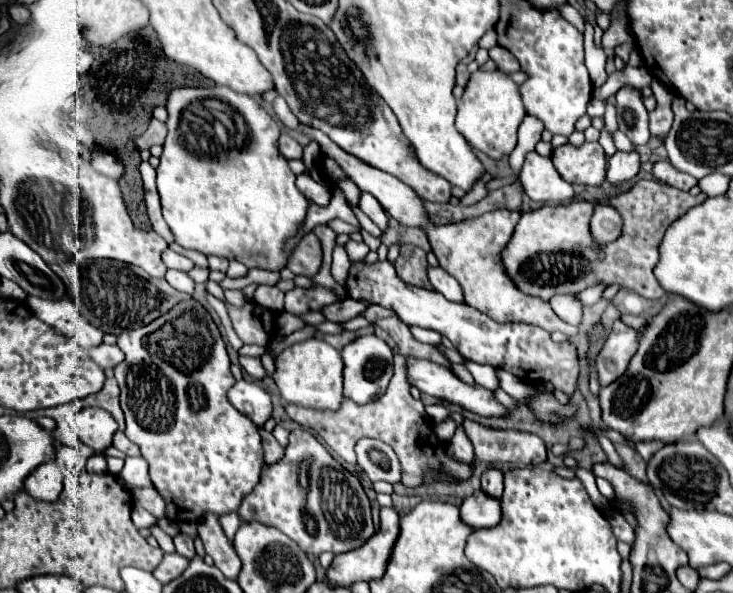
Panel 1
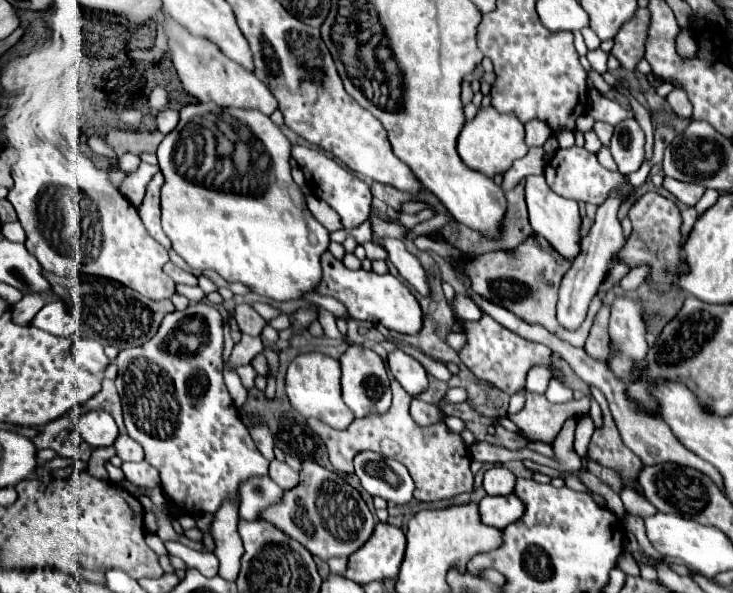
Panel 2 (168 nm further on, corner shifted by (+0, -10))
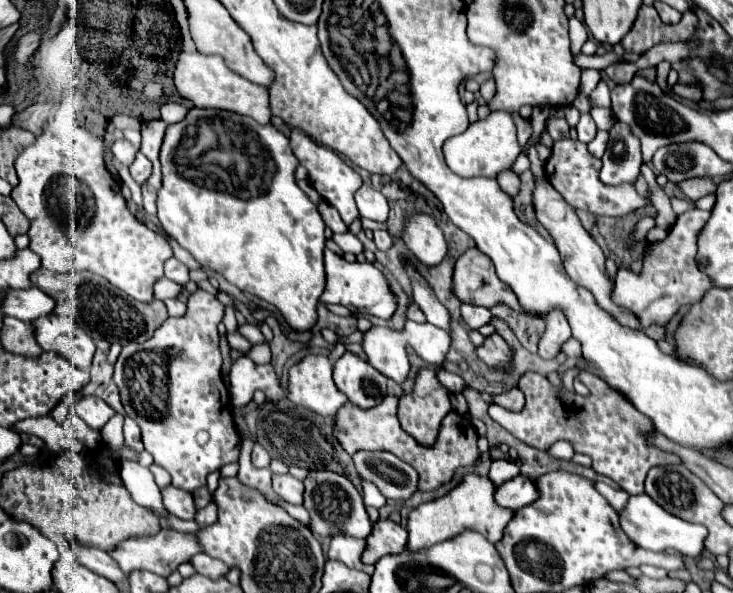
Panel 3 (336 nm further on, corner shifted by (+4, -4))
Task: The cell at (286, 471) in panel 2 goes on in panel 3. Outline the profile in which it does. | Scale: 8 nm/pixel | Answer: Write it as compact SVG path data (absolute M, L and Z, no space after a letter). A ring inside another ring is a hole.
M273 474L273 490L287 502L303 502L303 482L291 474Z

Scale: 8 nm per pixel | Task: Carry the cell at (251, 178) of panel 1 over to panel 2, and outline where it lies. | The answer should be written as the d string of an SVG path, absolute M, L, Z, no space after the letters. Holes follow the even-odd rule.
M189 104L181 110L181 120L159 144L155 156L165 176L161 188L161 224L173 242L173 250L191 266L199 270L215 270L227 282L241 282L253 294L267 296L277 302L303 298L305 292L315 292L321 282L321 254L329 248L329 232L321 226L307 208L305 196L291 178L291 142L257 110L227 108L225 112L239 120L263 144L267 158L265 170L259 170L255 182L247 186L245 194L229 194L209 190L189 182L179 174L173 162L173 150L185 126L195 118L215 112L215 104Z

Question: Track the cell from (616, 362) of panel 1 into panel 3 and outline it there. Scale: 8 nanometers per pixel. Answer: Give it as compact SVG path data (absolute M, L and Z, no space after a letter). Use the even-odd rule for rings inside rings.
M697 208L683 212L677 218L675 226L669 230L669 236L661 242L655 242L649 254L643 258L643 270L639 274L627 268L619 268L611 298L617 306L637 316L643 328L649 328L651 324L665 326L683 304L693 304L695 300L699 300L699 296L703 296L703 292L711 288L709 278L703 272L699 272L695 264L697 234L705 226L709 216L709 212Z

